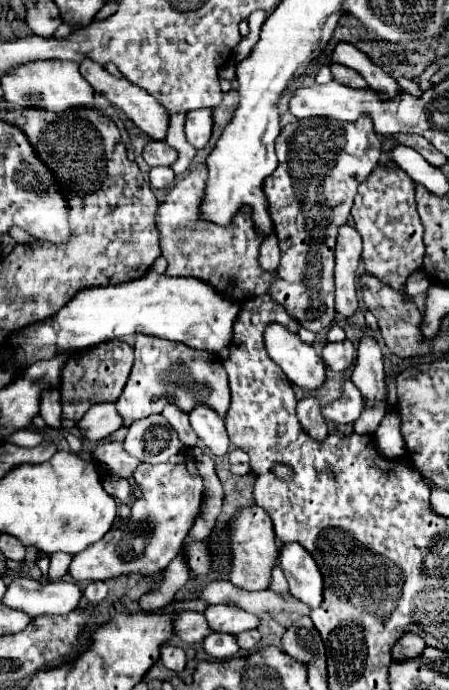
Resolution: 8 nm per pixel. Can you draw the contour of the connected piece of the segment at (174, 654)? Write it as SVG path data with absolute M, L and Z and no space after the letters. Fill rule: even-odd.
M170 644L162 646L160 660L162 660L162 664L166 668L170 668L174 672L182 672L184 666L186 666L186 654L184 654L184 650L178 648L178 646L170 646Z

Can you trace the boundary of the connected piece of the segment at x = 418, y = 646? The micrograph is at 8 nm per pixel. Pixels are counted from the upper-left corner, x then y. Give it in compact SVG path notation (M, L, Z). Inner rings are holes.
M406 632L392 648L392 660L410 660L414 656L422 656L426 644L420 636Z

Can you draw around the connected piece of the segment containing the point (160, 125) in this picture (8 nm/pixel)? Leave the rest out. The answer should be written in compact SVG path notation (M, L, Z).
M82 60L80 72L82 72L82 76L90 82L90 86L94 88L94 92L106 96L112 106L124 110L124 114L126 114L140 130L144 130L146 134L150 134L154 140L164 140L164 138L166 138L168 112L166 112L152 96L148 96L146 90L134 86L134 84L128 82L126 78L116 78L116 76L112 76L110 72L106 72L106 68L104 68L102 64L98 64L98 62L94 62L94 60Z

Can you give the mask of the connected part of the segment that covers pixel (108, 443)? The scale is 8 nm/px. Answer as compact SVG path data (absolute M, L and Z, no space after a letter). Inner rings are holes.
M102 440L90 454L106 474L120 478L130 478L134 474L134 468L140 464L140 460L134 460L134 456L122 448L122 442L114 440Z

